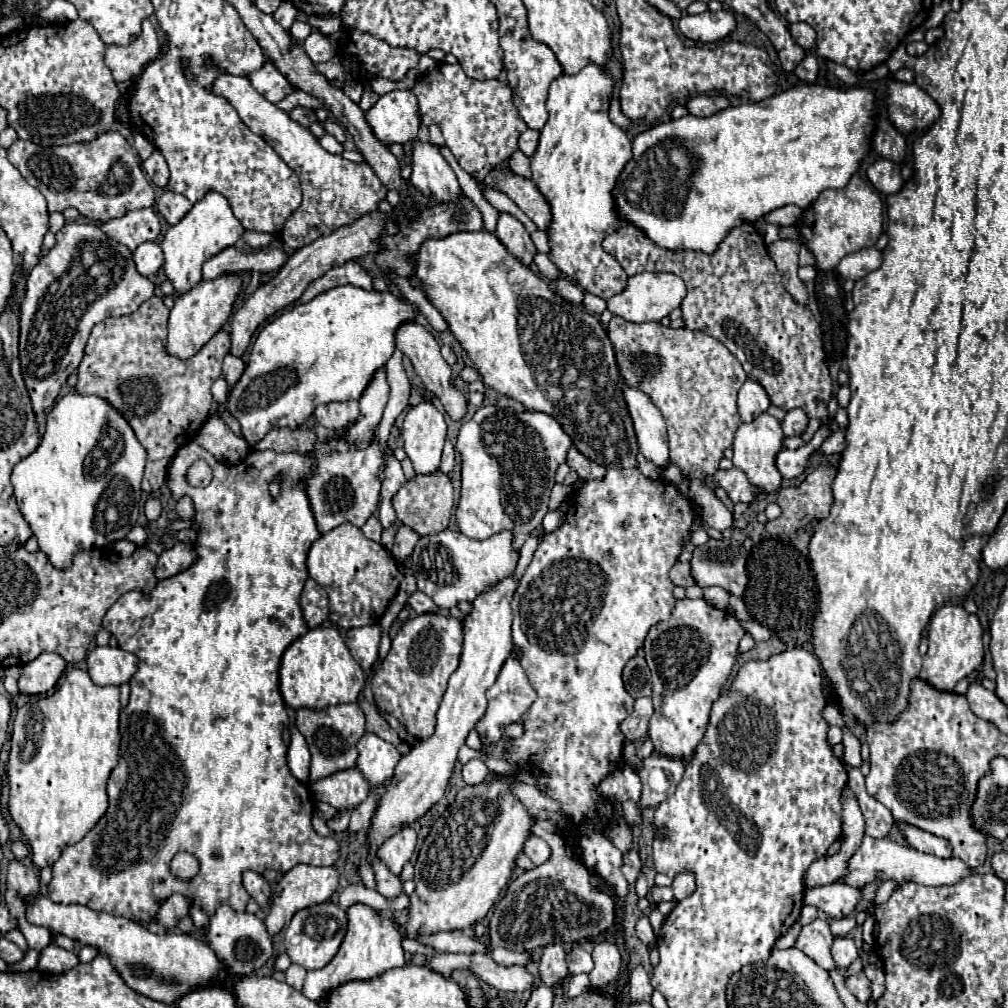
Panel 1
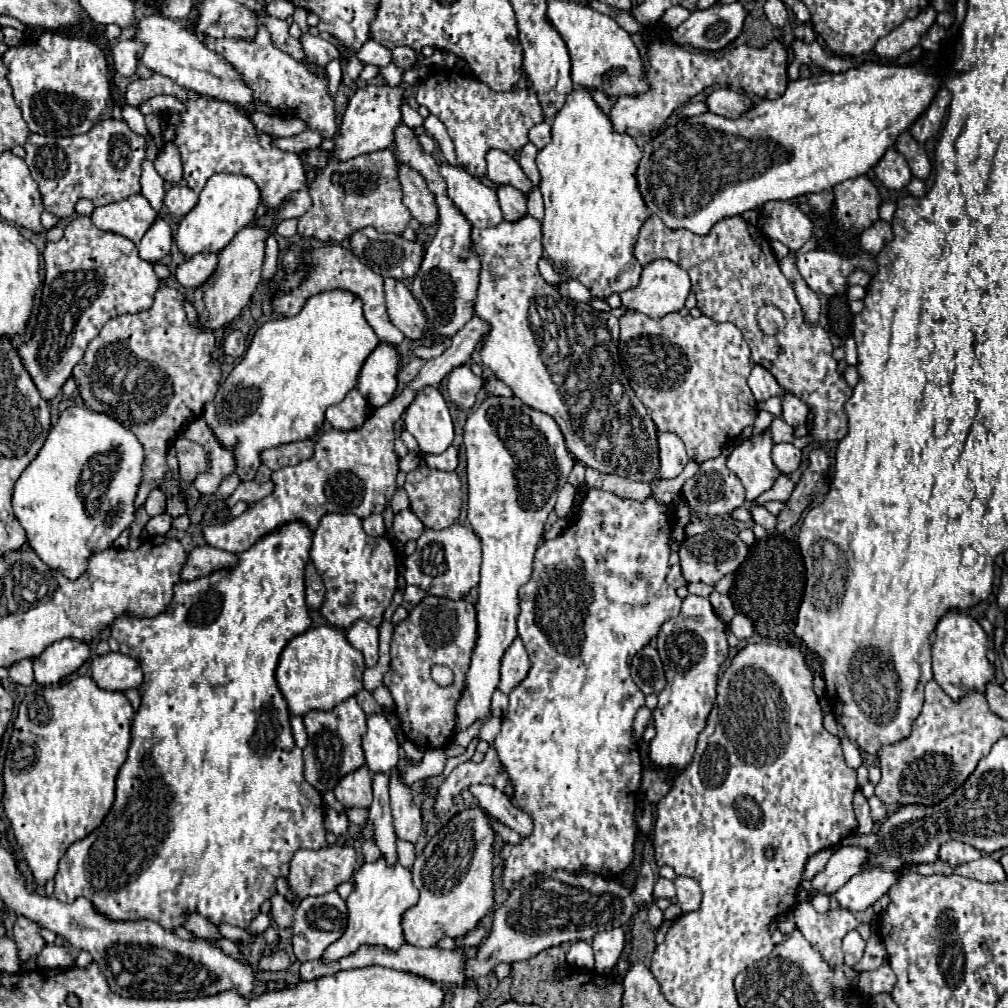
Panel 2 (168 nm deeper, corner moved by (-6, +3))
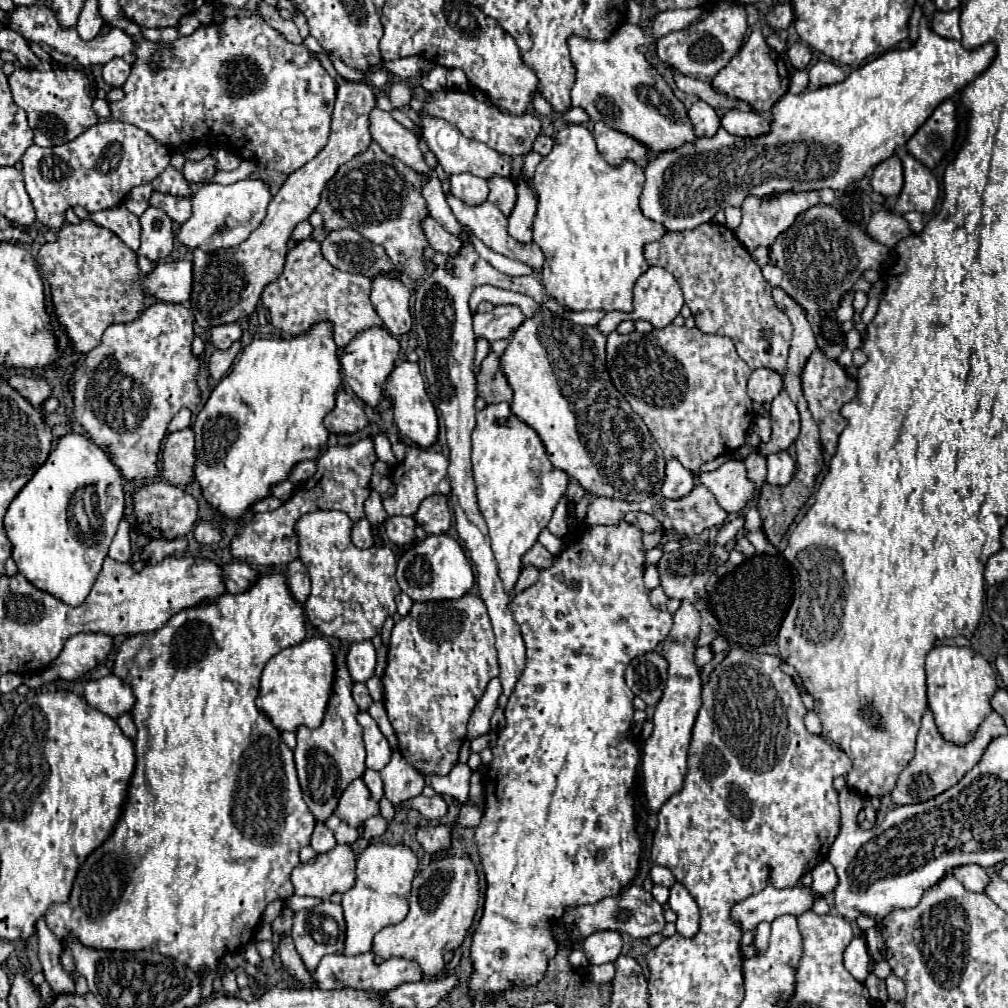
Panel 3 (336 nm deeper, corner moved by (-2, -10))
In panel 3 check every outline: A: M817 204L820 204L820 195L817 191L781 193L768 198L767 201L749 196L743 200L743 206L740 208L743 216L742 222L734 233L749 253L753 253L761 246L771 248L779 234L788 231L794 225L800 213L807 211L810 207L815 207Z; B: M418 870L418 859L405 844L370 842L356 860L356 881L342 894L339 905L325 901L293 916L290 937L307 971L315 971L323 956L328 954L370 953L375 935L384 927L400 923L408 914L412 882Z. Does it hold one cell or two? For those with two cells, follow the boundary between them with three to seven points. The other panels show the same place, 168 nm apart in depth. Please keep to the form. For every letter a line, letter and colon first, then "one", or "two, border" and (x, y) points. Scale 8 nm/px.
A: one
B: two, border (340, 903), (345, 922), (345, 938), (341, 951)

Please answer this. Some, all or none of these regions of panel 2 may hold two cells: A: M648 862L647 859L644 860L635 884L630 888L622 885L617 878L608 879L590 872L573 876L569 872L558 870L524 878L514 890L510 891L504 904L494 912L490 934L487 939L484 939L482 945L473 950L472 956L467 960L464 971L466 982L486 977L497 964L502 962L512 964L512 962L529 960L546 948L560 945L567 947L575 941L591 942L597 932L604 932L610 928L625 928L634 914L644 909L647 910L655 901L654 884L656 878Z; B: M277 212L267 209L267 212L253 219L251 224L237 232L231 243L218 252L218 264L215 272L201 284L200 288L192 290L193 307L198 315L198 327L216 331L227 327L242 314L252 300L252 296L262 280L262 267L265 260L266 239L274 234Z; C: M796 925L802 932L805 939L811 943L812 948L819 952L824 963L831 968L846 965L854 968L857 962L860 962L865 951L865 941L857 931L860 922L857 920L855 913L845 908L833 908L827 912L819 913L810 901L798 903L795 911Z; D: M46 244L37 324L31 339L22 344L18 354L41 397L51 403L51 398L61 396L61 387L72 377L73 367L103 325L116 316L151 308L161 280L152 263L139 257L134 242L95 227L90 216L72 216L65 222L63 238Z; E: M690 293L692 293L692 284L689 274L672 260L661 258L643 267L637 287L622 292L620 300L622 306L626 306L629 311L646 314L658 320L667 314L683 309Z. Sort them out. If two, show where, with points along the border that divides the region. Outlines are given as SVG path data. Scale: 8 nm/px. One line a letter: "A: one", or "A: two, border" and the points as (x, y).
A: one
B: one
C: two, border (856, 929), (851, 929), (842, 938), (841, 948), (844, 964)
D: one
E: one

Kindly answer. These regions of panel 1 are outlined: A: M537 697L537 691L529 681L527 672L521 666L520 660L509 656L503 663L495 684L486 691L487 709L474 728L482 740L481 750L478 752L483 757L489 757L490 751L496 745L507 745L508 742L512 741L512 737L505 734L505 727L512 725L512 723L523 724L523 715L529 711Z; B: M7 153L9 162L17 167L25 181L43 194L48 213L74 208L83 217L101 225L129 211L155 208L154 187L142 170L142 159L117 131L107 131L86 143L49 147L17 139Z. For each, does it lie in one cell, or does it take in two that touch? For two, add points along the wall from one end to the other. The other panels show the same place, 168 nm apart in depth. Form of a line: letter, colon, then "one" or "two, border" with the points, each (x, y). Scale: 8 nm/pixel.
A: one
B: one

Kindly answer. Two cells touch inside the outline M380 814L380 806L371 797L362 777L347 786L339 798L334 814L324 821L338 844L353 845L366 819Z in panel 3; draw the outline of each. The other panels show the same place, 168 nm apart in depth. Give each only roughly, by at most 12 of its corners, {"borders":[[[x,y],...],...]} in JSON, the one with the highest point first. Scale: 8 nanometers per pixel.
{"borders":[[[362,777],[347,786],[334,815],[361,829],[380,814]],[[337,815],[324,823],[338,844],[353,845],[360,835]]]}

